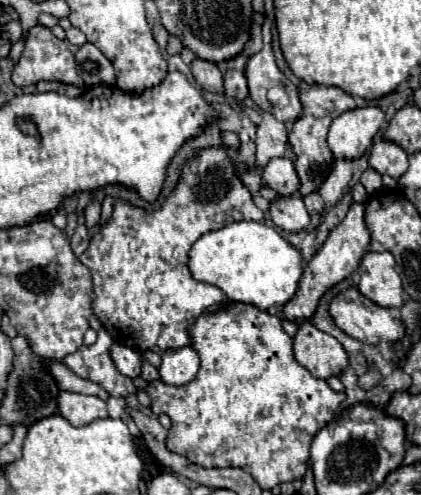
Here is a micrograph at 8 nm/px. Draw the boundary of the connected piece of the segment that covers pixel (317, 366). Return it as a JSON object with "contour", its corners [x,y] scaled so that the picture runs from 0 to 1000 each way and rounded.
{"contour":[[[732,646],[713,655],[708,675],[698,679],[698,719],[708,735],[732,743],[741,760],[760,768],[808,760],[827,743],[827,715],[812,695]]]}

